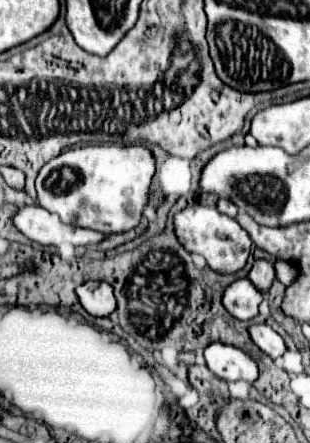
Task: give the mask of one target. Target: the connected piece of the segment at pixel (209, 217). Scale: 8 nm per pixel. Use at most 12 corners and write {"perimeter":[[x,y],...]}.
{"perimeter":[[217,207],[175,215],[185,249],[217,273],[235,273],[251,249],[249,233]]}

